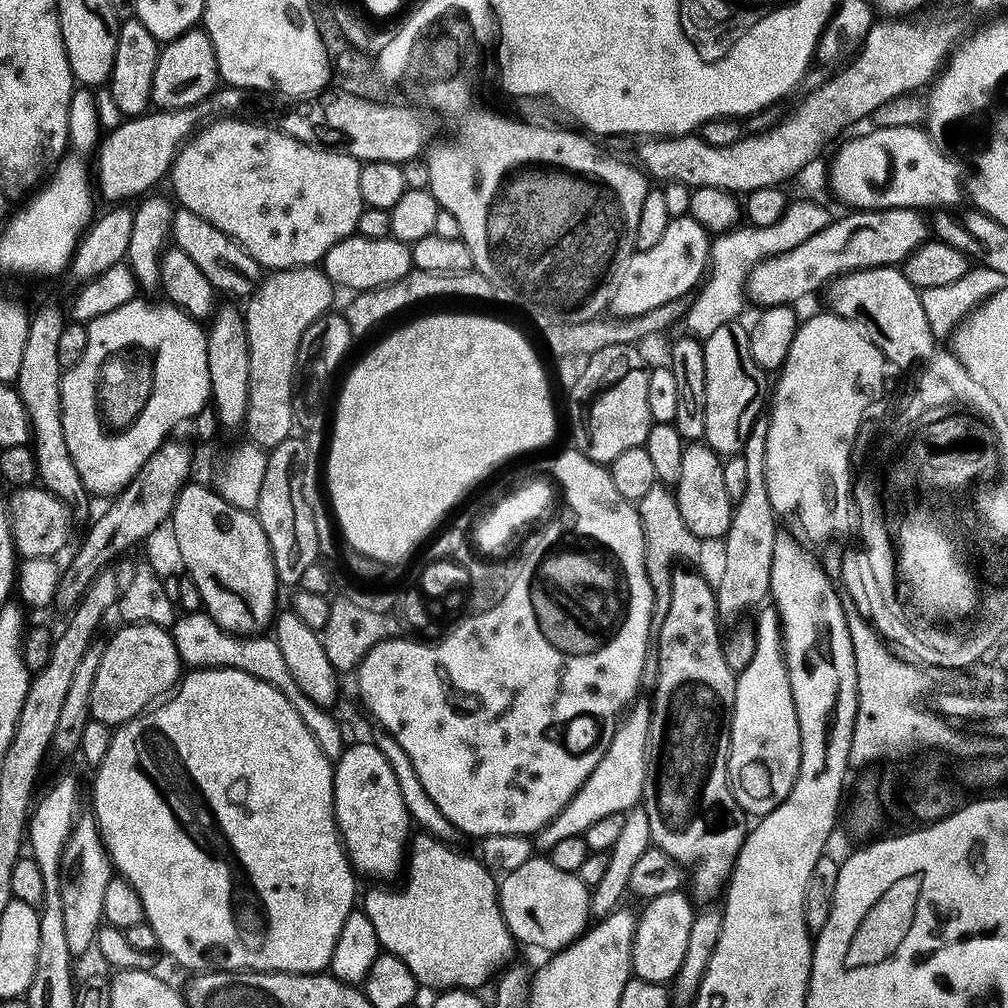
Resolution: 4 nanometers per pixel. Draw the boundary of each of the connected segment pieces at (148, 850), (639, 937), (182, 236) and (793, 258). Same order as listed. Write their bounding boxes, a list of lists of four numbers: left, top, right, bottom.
[[92,668,358,974],[632,891,697,986],[171,207,262,298],[747,208,930,308]]

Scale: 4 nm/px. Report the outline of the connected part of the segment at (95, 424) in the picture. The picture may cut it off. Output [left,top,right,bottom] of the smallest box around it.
[62,298,197,498]

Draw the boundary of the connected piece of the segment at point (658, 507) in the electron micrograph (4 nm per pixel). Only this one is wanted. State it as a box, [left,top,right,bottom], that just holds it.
[638,482,702,630]

